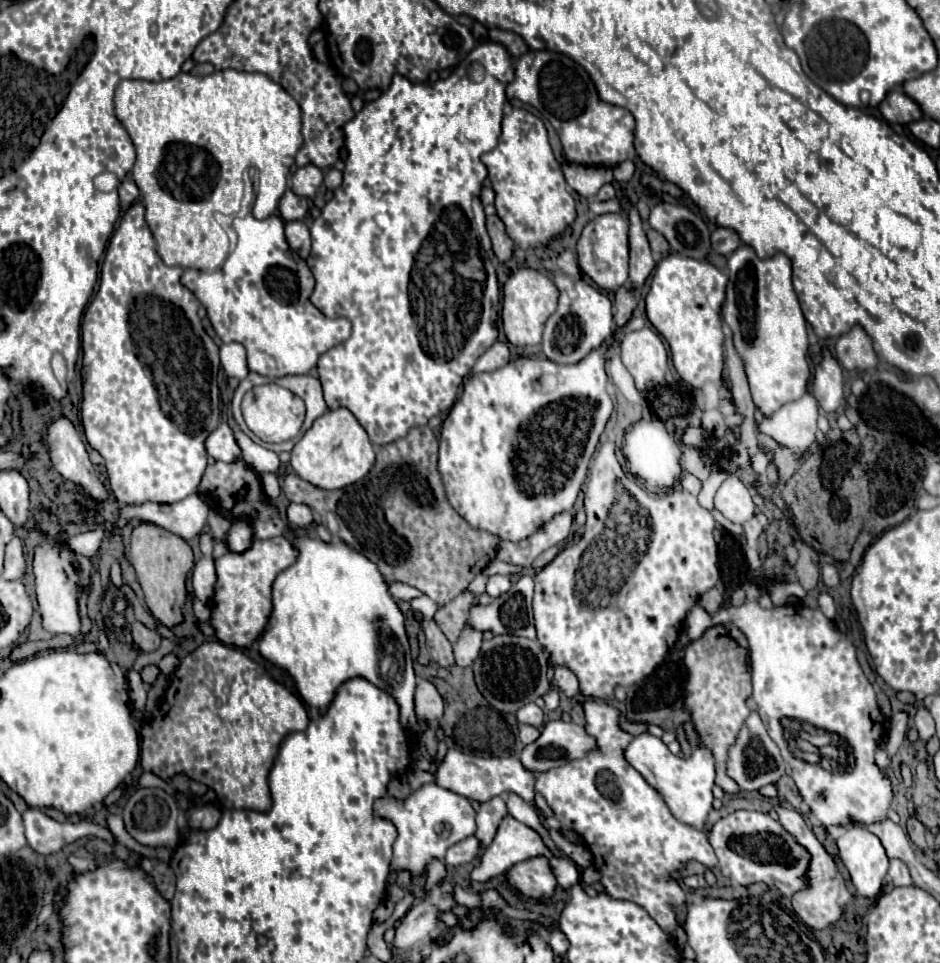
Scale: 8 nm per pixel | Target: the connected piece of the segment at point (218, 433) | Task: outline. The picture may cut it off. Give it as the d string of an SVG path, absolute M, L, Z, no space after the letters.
M222 423L216 431L210 433L210 437L206 439L206 451L216 461L224 461L224 463L232 463L232 461L242 459L240 445L236 443L234 433L228 427L228 423Z

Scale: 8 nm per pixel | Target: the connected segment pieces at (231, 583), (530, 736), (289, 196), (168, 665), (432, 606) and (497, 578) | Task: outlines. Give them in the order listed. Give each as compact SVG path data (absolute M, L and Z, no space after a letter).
M276 537L266 541L256 539L246 553L226 553L216 559L218 581L212 597L212 625L222 643L242 649L252 645L272 611L272 583L280 571L292 565L292 561L296 561L296 549L284 539L276 545Z
M518 723L518 731L520 731L520 739L522 739L524 745L536 741L538 735L540 735L540 729L536 729L532 725L524 725L524 723Z
M288 189L280 199L280 215L284 221L300 221L308 215L308 201Z
M170 653L170 655L166 655L159 663L158 667L160 667L161 673L166 676L170 676L176 667L178 667L178 663L180 663L180 657L176 655L176 653Z
M422 595L422 597L418 597L418 599L412 599L410 605L412 605L414 611L422 613L426 619L432 619L434 613L436 613L436 609L438 609L436 603L434 603L430 597L426 597L426 595Z
M492 575L490 579L488 579L488 585L486 585L486 593L490 595L490 597L500 597L502 593L506 593L508 589L512 587L512 581L510 581L510 577L506 577L506 575Z

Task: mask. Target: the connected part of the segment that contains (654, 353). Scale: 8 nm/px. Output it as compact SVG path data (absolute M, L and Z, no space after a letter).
M648 327L626 333L622 343L622 363L636 381L638 391L664 383L668 371L668 351L660 335Z

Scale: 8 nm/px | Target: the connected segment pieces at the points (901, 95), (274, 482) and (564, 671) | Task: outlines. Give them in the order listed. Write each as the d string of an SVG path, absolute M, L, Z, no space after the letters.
M902 89L890 91L884 103L880 105L880 111L886 121L898 123L898 125L910 125L922 119L920 105L914 99L910 99Z
M266 473L266 475L262 475L260 479L262 479L262 491L264 491L264 495L266 495L270 501L276 499L276 497L280 495L280 481L278 481L278 477L276 477L274 473Z
M558 665L554 669L554 679L556 679L560 691L564 691L568 697L578 695L578 691L580 691L578 689L578 677L566 665Z

